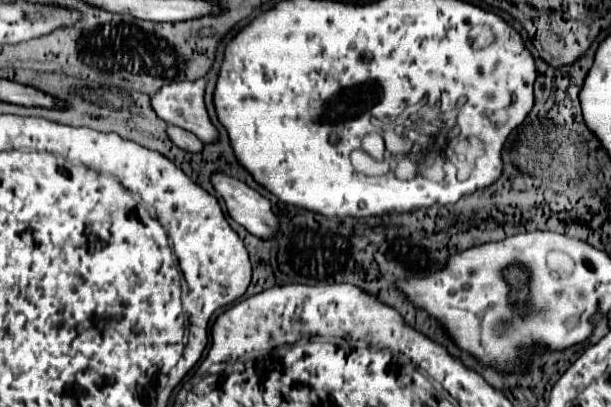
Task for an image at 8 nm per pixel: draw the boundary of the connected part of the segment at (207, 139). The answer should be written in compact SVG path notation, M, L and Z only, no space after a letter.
M205 79L171 83L151 97L151 107L165 123L179 125L195 133L203 143L211 143L217 139L217 129L209 121L203 95Z

